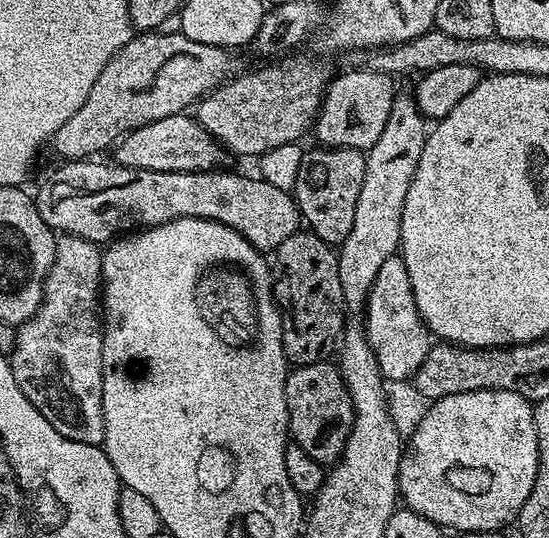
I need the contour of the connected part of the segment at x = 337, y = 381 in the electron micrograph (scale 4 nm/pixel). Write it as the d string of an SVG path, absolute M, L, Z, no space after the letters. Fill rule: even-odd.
M328 361L293 366L288 372L286 381L286 409L291 442L298 444L310 457L314 457L314 461L325 465L335 463L344 452L344 446L354 425L354 405L340 376L339 366L332 364L331 367Z

